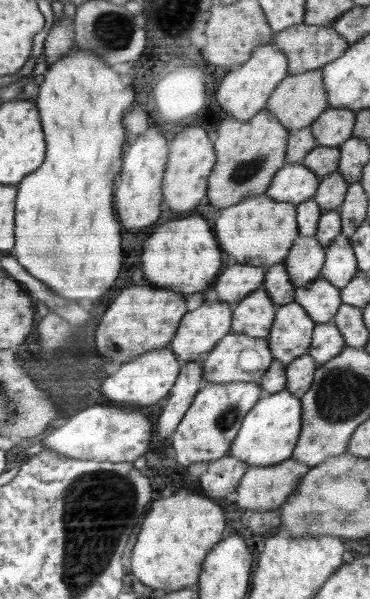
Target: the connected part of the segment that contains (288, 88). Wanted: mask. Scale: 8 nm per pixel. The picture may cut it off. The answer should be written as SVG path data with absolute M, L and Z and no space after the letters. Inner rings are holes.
M322 68L312 69L299 75L288 75L270 97L266 110L270 111L290 132L309 128L329 107L329 95L326 93Z

